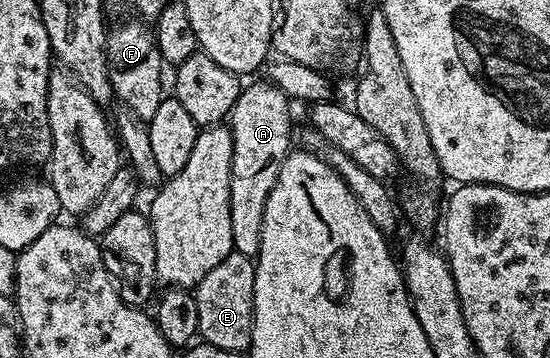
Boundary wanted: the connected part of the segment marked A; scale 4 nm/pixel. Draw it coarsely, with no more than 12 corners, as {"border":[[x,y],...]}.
{"border":[[247,82],[232,133],[234,250],[260,249],[264,205],[292,150],[292,100]]}

